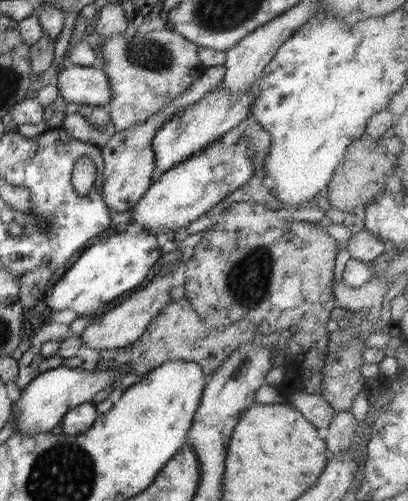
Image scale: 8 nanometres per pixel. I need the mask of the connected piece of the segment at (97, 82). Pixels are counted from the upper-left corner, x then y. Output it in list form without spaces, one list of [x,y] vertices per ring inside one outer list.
[[[67,62],[56,78],[58,95],[68,103],[106,106],[112,99],[110,78],[100,65],[84,67]]]

